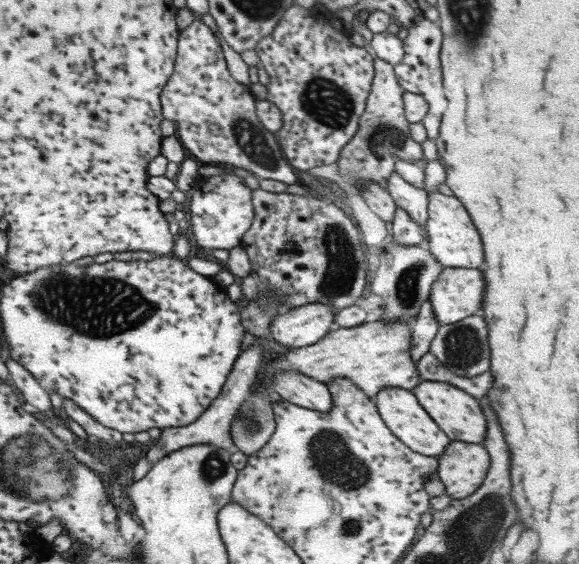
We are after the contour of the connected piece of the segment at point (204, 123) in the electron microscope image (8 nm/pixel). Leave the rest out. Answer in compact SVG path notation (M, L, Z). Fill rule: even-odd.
M199 18L179 32L173 74L160 99L163 119L175 122L177 138L194 157L208 164L246 169L259 179L275 179L287 186L298 183L275 134L256 115L256 97L230 74L217 37Z

